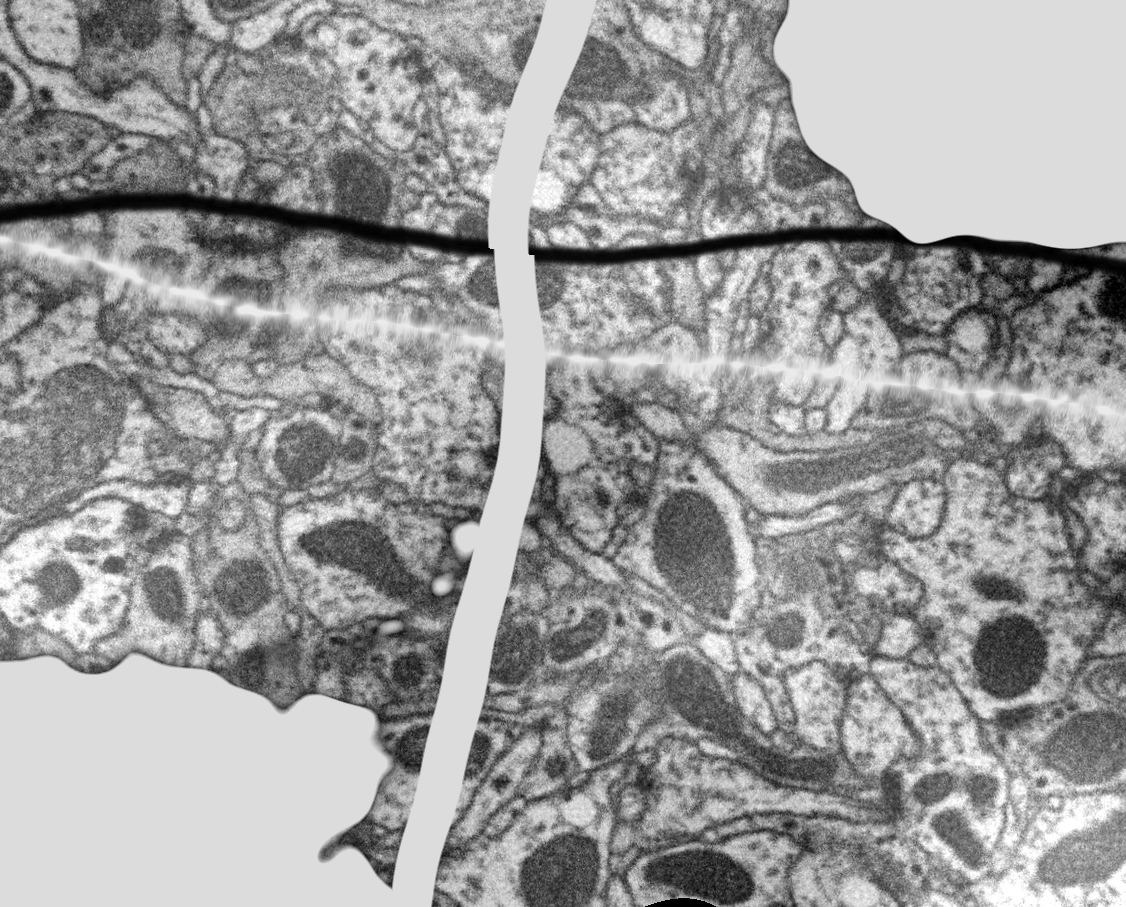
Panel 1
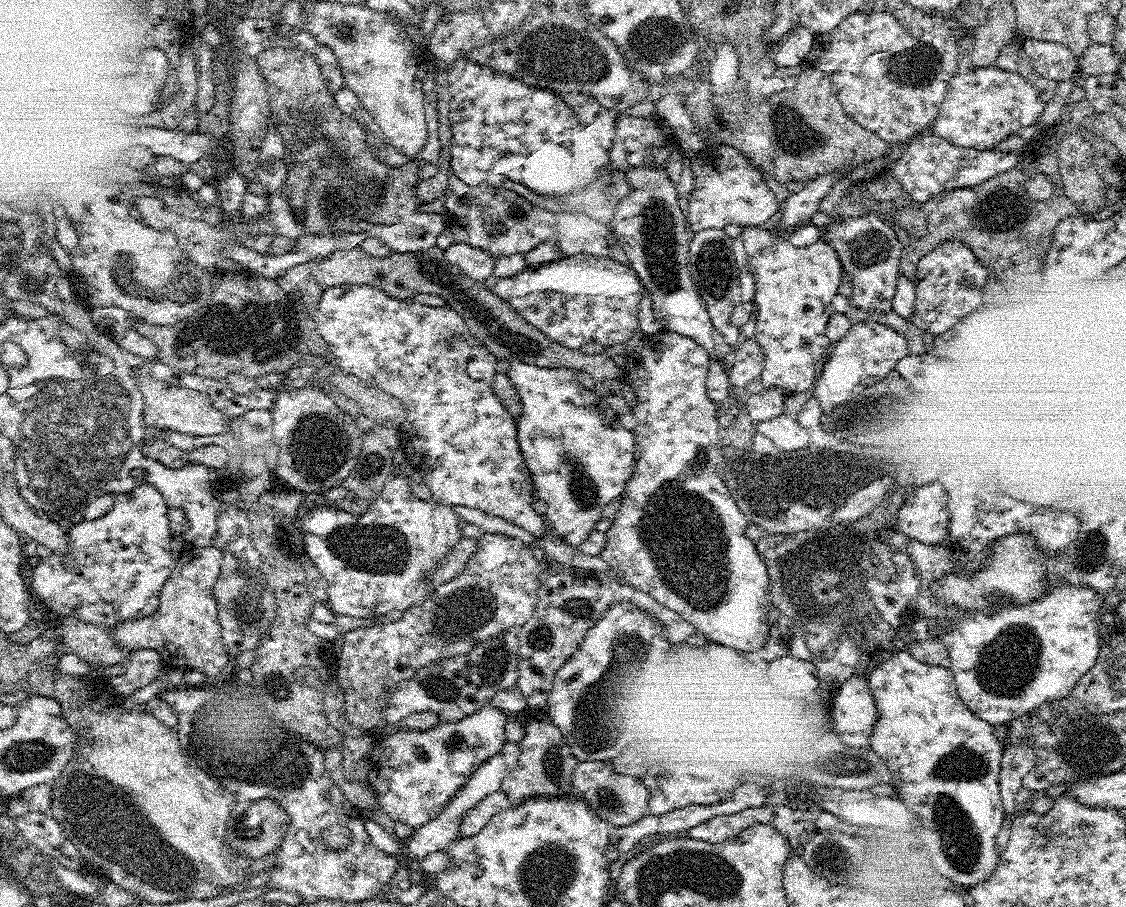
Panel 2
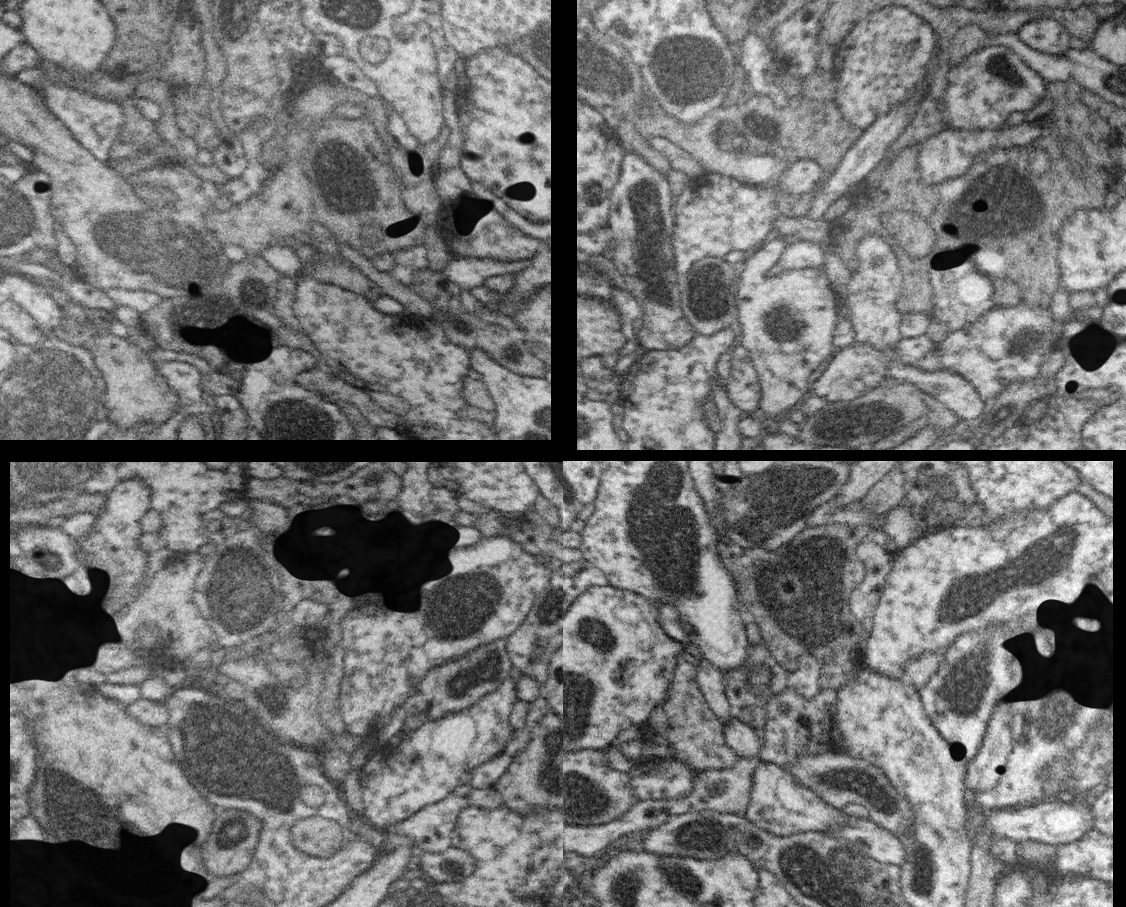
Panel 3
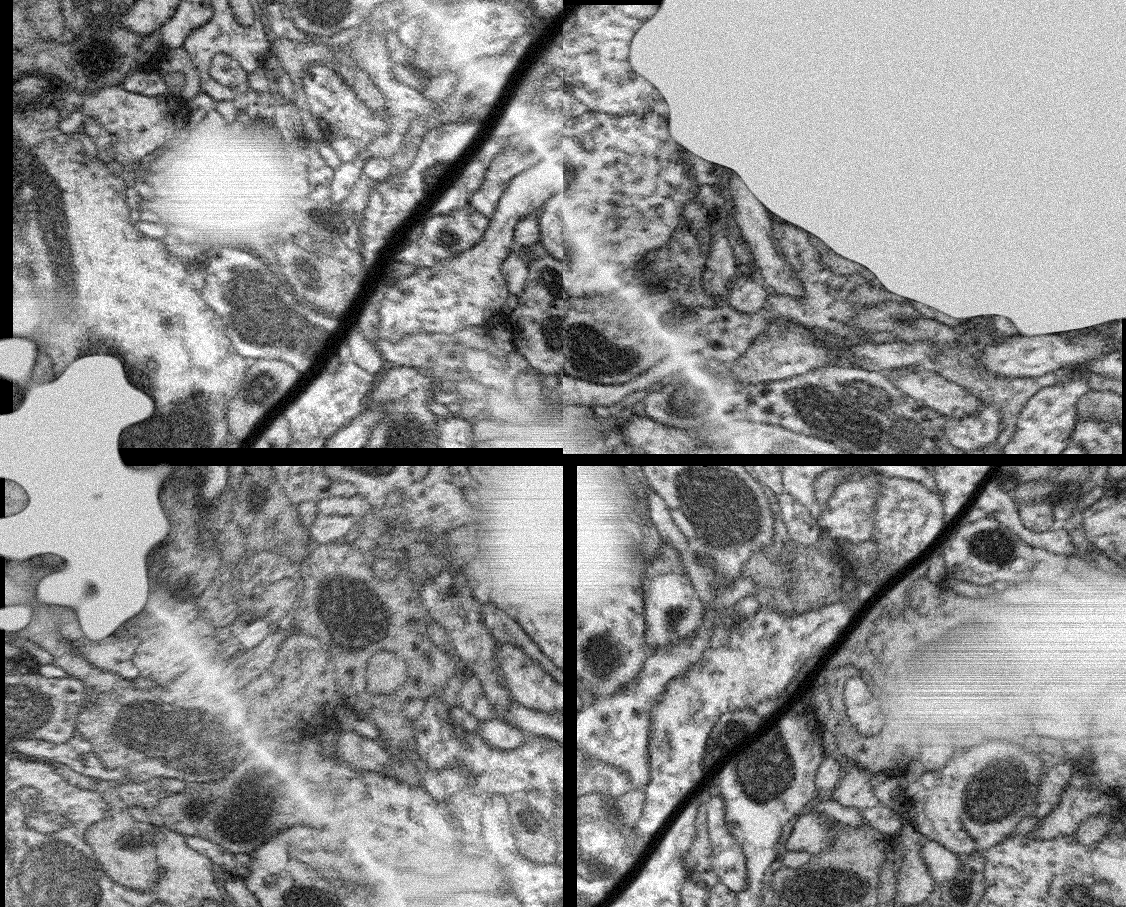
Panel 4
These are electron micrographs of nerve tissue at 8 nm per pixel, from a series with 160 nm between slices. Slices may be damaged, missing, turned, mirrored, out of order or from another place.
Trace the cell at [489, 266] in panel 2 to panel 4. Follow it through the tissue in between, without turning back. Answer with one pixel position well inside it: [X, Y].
[620, 731]

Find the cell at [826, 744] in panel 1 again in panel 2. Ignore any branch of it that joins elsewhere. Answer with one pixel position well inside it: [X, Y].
[795, 679]

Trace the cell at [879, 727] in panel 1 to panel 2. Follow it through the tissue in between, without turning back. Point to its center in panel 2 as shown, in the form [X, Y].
[854, 713]

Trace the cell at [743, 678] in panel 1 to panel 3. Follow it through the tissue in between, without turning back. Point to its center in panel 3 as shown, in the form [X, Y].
[743, 740]

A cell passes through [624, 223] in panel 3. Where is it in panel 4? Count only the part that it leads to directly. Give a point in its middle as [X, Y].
[674, 608]

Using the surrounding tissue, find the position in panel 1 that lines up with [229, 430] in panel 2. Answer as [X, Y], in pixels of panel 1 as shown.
[212, 427]

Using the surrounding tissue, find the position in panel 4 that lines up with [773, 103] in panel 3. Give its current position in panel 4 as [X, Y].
[800, 545]

